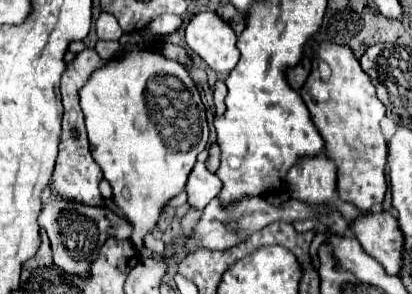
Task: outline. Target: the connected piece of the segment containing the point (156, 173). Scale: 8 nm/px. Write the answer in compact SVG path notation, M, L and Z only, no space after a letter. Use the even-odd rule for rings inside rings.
M124 34L120 38L120 48L126 52L108 60L100 70L94 70L80 88L80 106L86 116L92 156L114 190L114 204L134 226L132 244L142 250L144 236L158 224L166 202L184 190L196 156L206 148L208 124L200 92L178 60L166 58L160 50L146 46L140 34Z

